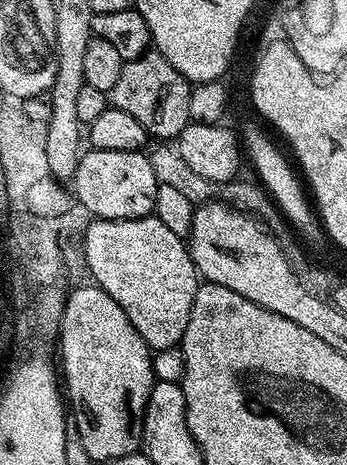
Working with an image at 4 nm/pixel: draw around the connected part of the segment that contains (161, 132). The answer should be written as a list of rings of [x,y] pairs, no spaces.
[[[149,50],[138,58],[129,60],[122,66],[122,74],[118,74],[118,82],[114,82],[110,93],[111,107],[126,110],[134,122],[138,122],[148,132],[149,137],[160,142],[172,142],[180,135],[180,131],[190,123],[190,94],[193,85],[161,52]]]

